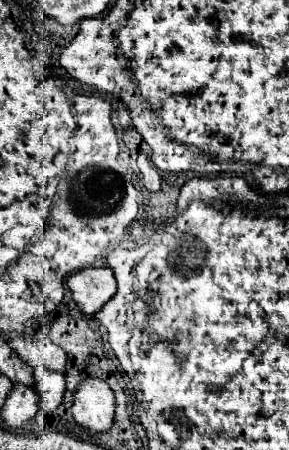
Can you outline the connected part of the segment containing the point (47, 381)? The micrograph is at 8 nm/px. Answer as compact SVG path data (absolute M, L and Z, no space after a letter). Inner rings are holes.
M34 368L34 388L40 396L40 408L52 412L60 406L64 396L64 374L52 372L50 368Z

